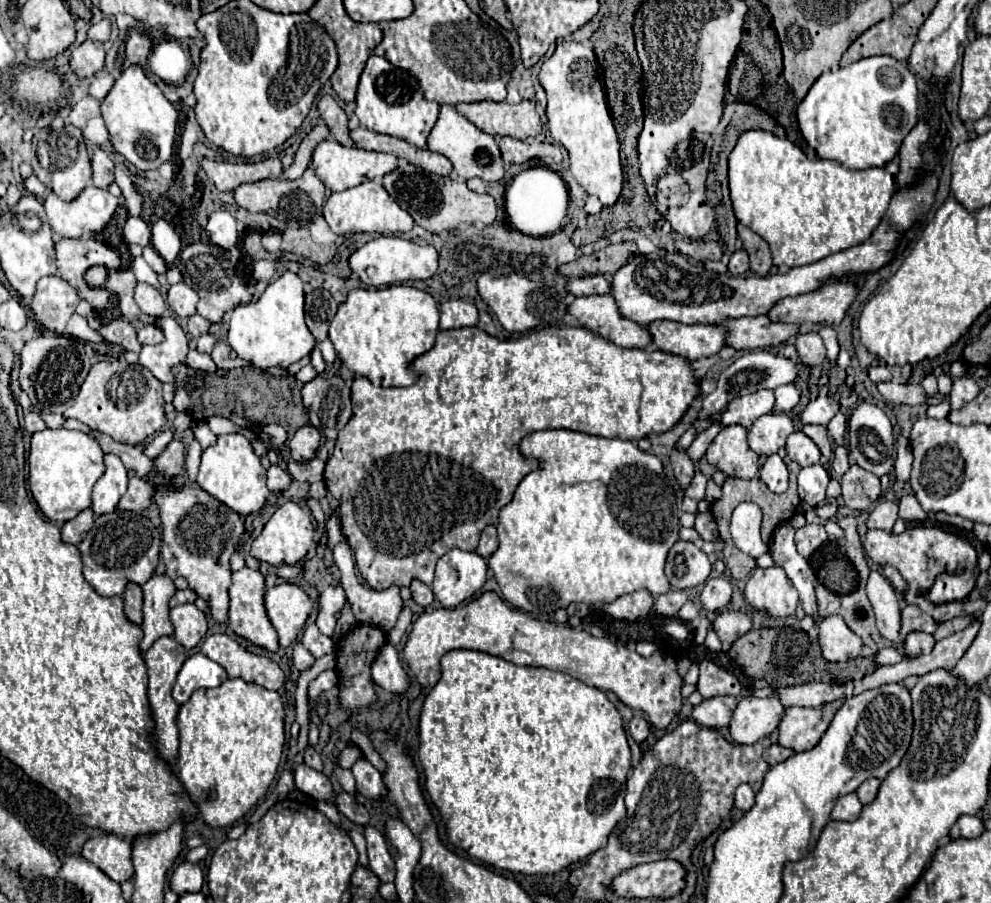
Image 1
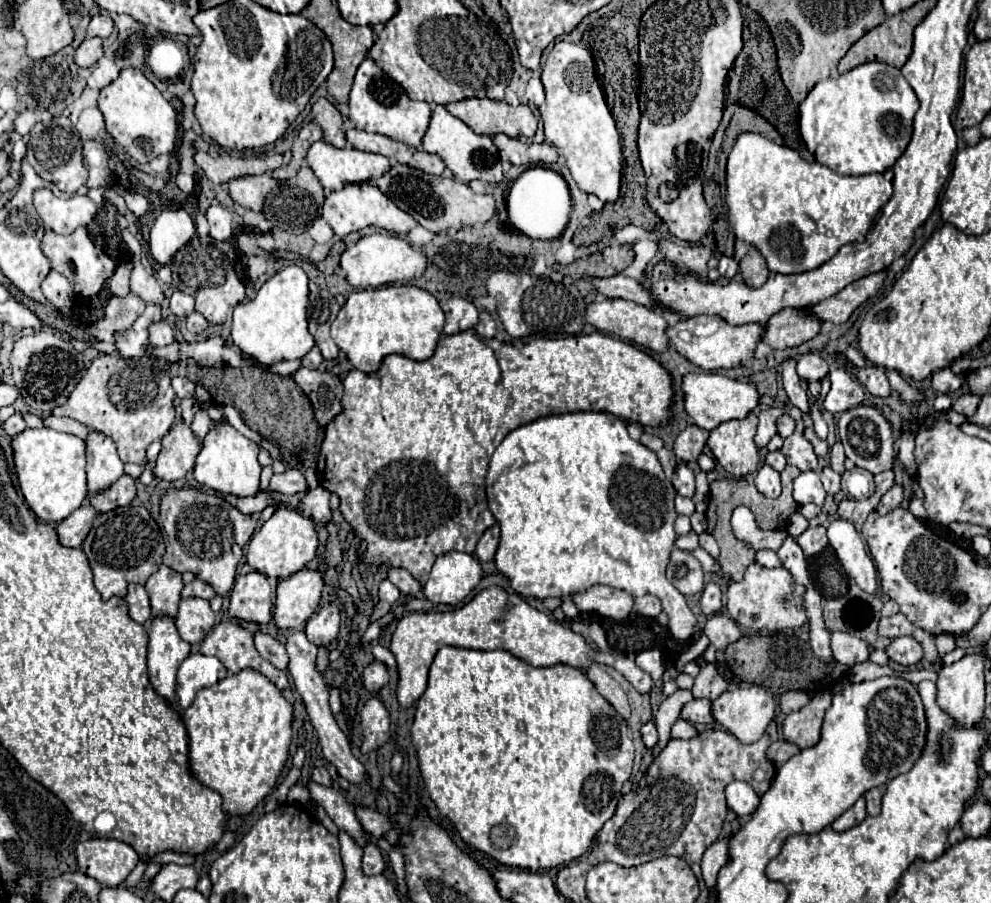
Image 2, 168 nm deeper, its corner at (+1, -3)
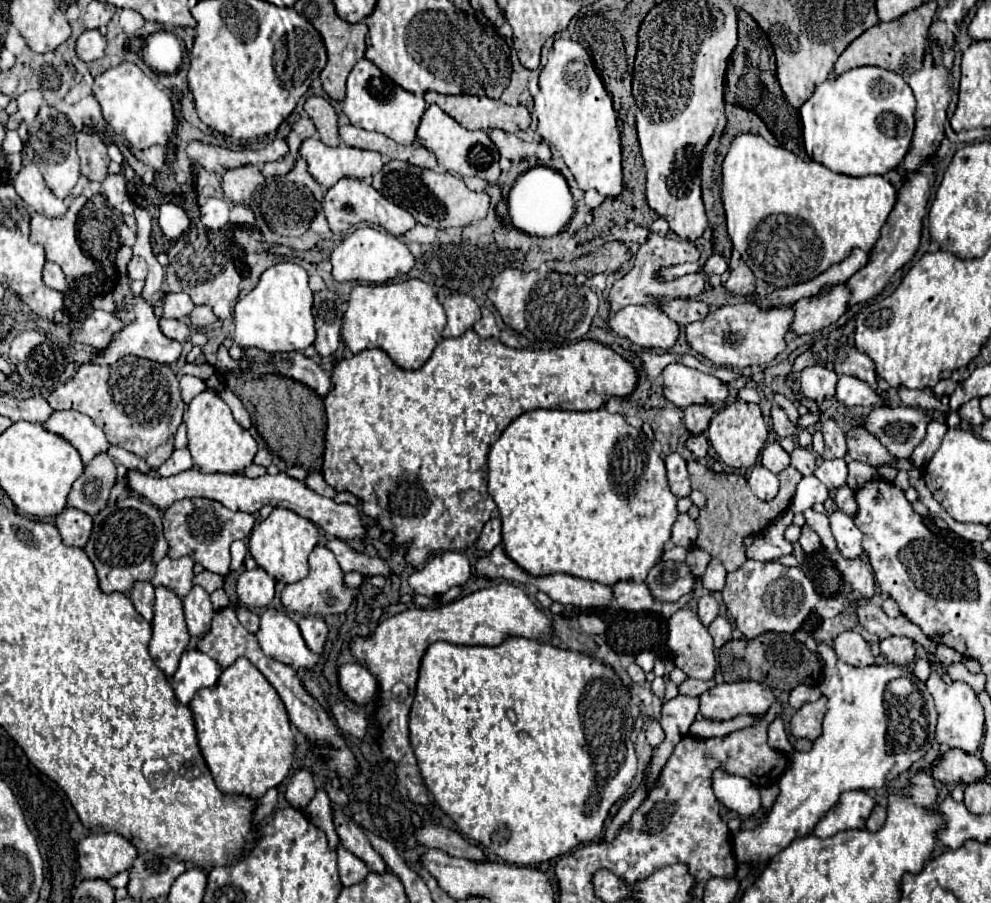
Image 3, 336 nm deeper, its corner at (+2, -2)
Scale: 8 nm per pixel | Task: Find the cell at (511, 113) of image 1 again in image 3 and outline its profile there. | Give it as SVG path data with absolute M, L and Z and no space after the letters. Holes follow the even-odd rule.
M434 91L424 93L426 103L436 103L444 113L448 113L452 119L456 119L464 129L476 131L476 129L502 129L508 133L516 133L516 131L526 131L530 125L530 113L524 105L516 105L510 107L502 101L490 99L490 97L476 97L476 95L440 95Z

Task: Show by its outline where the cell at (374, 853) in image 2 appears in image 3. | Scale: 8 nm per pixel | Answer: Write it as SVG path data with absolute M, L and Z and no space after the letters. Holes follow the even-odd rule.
M338 845L338 873L340 873L342 885L350 887L360 883L368 875L368 867L356 855L352 855L342 845Z

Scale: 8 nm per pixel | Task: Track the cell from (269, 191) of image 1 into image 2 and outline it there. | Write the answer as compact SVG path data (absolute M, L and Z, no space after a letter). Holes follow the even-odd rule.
M303 166L295 178L283 180L283 182L273 180L269 174L231 180L229 194L237 204L241 204L255 213L263 212L269 222L273 222L275 226L281 226L283 230L287 230L291 234L305 232L313 224L313 220L319 216L319 210L325 200L323 186L319 184L319 180L315 178L315 174L309 166Z

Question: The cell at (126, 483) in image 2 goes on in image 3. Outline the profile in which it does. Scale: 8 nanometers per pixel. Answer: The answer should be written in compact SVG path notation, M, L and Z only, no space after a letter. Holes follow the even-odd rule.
M98 453L88 465L84 465L84 473L74 481L68 495L68 507L80 509L88 515L96 515L100 509L106 507L114 481L114 461L106 453Z

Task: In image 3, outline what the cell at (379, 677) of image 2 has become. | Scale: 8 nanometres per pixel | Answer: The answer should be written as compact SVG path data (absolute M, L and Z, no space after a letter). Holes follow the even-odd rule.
M360 663L340 665L338 667L338 685L340 685L342 693L360 707L370 703L378 689L374 675Z

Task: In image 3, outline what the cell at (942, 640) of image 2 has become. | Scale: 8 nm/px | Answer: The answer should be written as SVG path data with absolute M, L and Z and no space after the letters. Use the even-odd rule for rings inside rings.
M938 645L936 649L936 659L946 667L946 665L952 665L952 663L960 663L964 657L960 653L956 653L954 649L946 647L946 645Z

